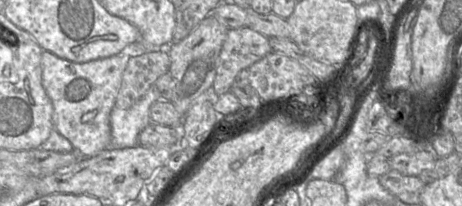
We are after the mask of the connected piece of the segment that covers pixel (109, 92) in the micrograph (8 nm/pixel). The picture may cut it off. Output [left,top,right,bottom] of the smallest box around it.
[42,51,130,157]

